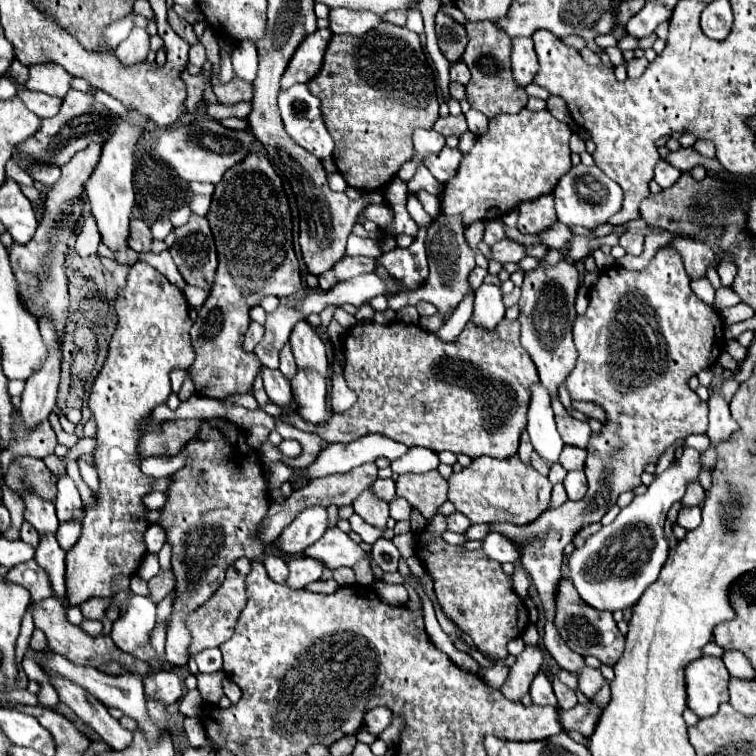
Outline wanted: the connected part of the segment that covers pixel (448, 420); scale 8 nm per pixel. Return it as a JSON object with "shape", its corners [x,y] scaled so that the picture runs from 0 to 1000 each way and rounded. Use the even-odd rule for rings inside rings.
{"shape":[[[665,421],[655,437],[642,437],[623,423],[602,452],[586,452],[578,442],[549,429],[520,426],[512,431],[496,426],[475,426],[459,437],[454,450],[456,503],[472,519],[475,529],[467,540],[440,548],[433,563],[414,569],[433,585],[467,585],[483,574],[507,574],[536,590],[560,590],[573,598],[594,595],[623,606],[676,606],[684,601],[689,571],[697,566],[697,542],[702,532],[702,511],[713,505],[710,487],[687,452],[687,423]]]}

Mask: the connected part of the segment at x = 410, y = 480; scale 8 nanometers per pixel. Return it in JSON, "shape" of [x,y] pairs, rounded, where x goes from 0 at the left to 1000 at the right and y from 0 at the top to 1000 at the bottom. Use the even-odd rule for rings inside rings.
{"shape":[[[578,622],[562,627],[530,627],[525,635],[525,653],[570,690],[575,675],[591,661],[591,635]]]}

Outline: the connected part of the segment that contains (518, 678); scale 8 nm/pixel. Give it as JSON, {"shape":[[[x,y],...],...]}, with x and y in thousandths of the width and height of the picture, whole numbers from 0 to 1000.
{"shape":[[[697,852],[692,862],[684,868],[684,876],[676,881],[673,897],[663,915],[671,918],[671,923],[676,923],[676,926],[689,926],[689,921],[700,915],[700,907],[702,907],[708,892],[716,886],[718,874],[718,862],[716,862],[713,852],[708,852],[708,854]]]}

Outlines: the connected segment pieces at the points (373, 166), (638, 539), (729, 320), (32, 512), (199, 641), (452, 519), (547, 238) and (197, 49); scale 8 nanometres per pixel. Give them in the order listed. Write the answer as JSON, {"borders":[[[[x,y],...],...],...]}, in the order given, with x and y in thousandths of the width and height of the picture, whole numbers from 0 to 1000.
{"borders":[[[[507,29],[507,34],[499,34],[480,50],[440,45],[427,79],[427,103],[414,103],[406,114],[427,135],[427,159],[446,193],[440,204],[446,225],[462,246],[483,254],[504,251],[515,243],[528,222],[546,206],[544,172],[570,169],[581,156],[575,101],[560,71],[554,45],[515,29]]],[[[906,593],[896,614],[885,616],[877,627],[866,630],[864,640],[851,656],[840,656],[837,664],[821,672],[811,693],[798,696],[790,706],[776,712],[771,725],[763,725],[753,741],[750,762],[758,767],[766,788],[790,807],[827,807],[837,802],[853,778],[872,765],[872,754],[882,741],[885,722],[877,709],[877,693],[882,675],[890,664],[898,664],[906,653],[906,643],[922,635],[925,598]]],[[[983,399],[975,402],[975,405],[967,405],[967,407],[956,407],[951,413],[951,418],[956,421],[956,426],[964,431],[964,429],[972,429],[972,426],[983,426],[988,421],[993,421],[999,415],[999,410],[993,410],[991,405],[985,405]]],[[[28,653],[28,659],[33,661],[33,688],[46,696],[52,709],[57,712],[62,706],[73,706],[78,688],[70,664],[46,659],[46,653]]],[[[316,738],[316,743],[311,743],[308,749],[303,749],[300,754],[300,765],[298,770],[287,778],[287,783],[263,804],[258,804],[255,810],[247,810],[242,823],[253,836],[253,852],[250,852],[250,870],[258,870],[258,865],[263,865],[271,857],[287,857],[292,854],[311,831],[311,823],[319,812],[319,807],[324,804],[327,796],[327,772],[324,765],[332,754],[332,741],[329,738]]],[[[599,677],[591,683],[591,701],[594,704],[615,704],[623,696],[623,690],[610,680],[610,677]]],[[[734,294],[713,311],[718,320],[729,329],[742,329],[754,319],[757,312],[754,303],[741,294]]],[[[266,57],[253,61],[249,77],[250,85],[257,85],[265,90],[267,90],[269,85],[275,79],[272,66]]]]}

